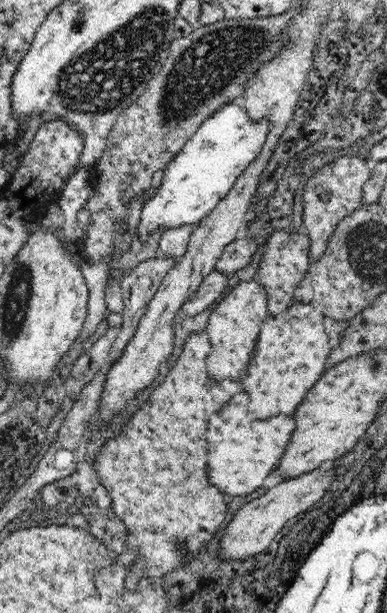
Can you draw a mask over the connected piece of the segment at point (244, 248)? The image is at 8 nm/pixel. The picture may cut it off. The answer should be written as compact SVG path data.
M242 235L225 246L219 261L215 265L215 270L230 274L243 267L247 267L253 255L257 253L259 243L255 239L247 238Z

